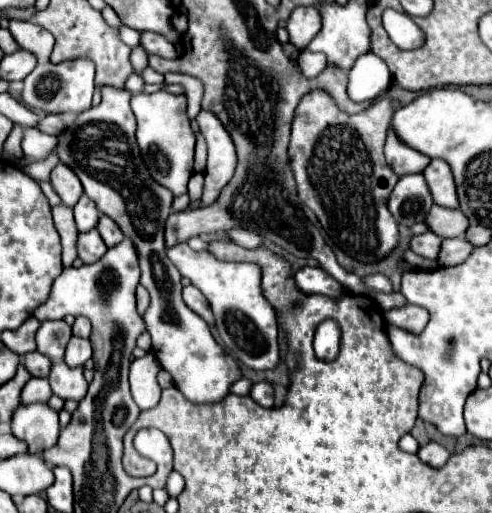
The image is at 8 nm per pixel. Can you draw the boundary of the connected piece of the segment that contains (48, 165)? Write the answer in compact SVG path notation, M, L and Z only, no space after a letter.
M54 151L50 153L50 159L44 159L44 161L36 161L32 159L26 173L30 177L34 177L36 181L50 181L50 171L58 165L58 155L54 155Z

